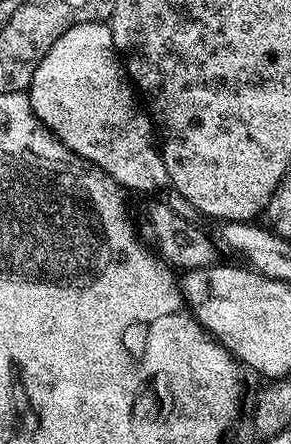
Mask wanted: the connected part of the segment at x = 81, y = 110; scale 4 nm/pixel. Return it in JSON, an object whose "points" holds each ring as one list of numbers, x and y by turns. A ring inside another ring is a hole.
{"points":[[106,22,79,23,63,31,63,35,59,36,54,46,37,63,34,73,35,79,27,90,33,113,61,144,79,154,85,161,99,166,108,177,118,181,126,190,153,193,156,189,169,185,165,160,161,157,161,149,155,140,154,122,135,96,134,86,123,68,110,26]]}

